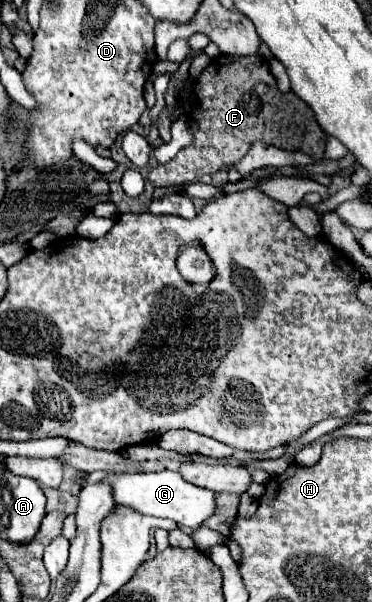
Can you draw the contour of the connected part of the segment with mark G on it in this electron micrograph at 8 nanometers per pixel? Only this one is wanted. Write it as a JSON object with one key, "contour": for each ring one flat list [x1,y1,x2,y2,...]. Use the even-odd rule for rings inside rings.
{"contour":[[177,471,135,473,135,475,109,473,103,481,111,483,117,505,123,503,127,507,135,507,135,511,141,511,143,515,167,517,167,519,173,519,177,525,195,529,195,527,201,527,203,521,215,513,215,493,187,483]]}

